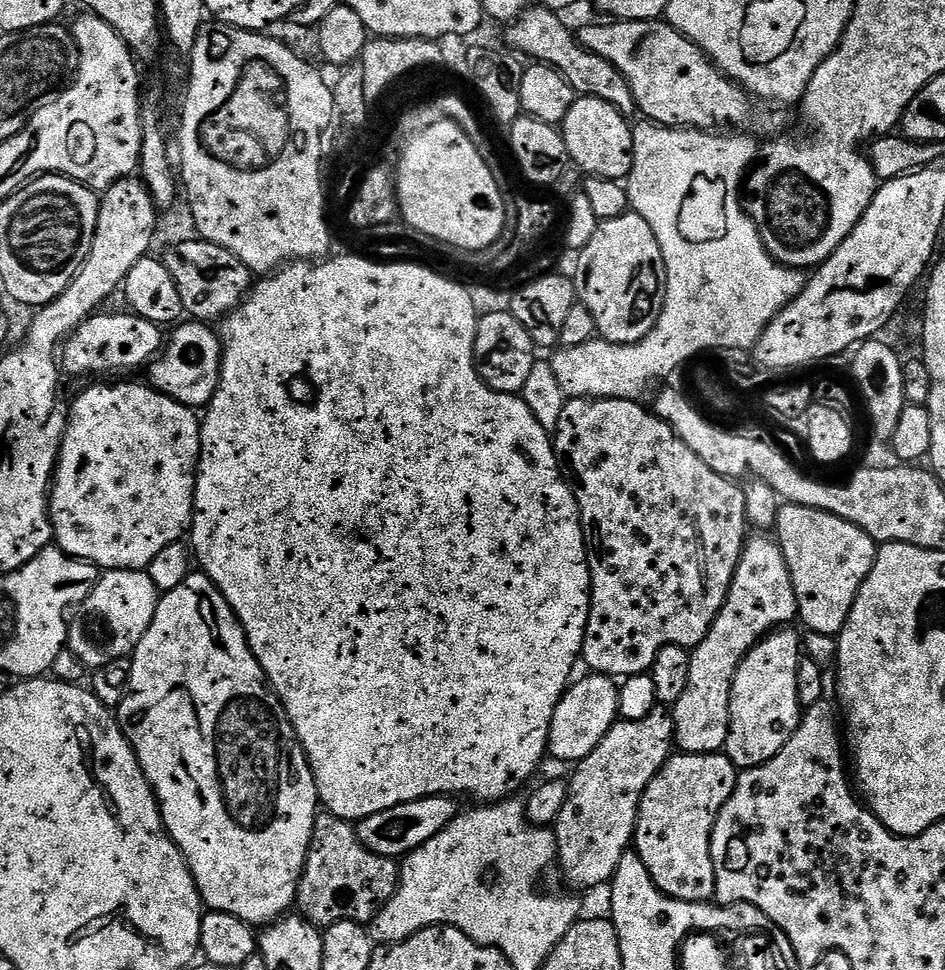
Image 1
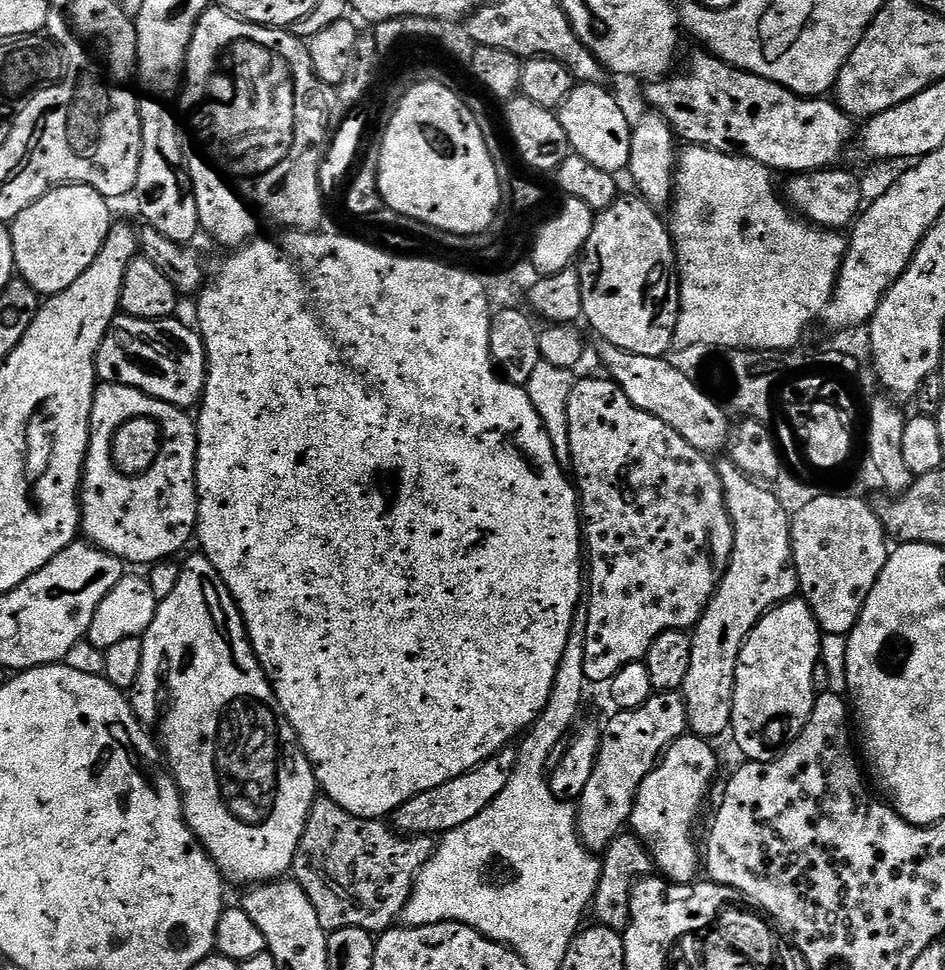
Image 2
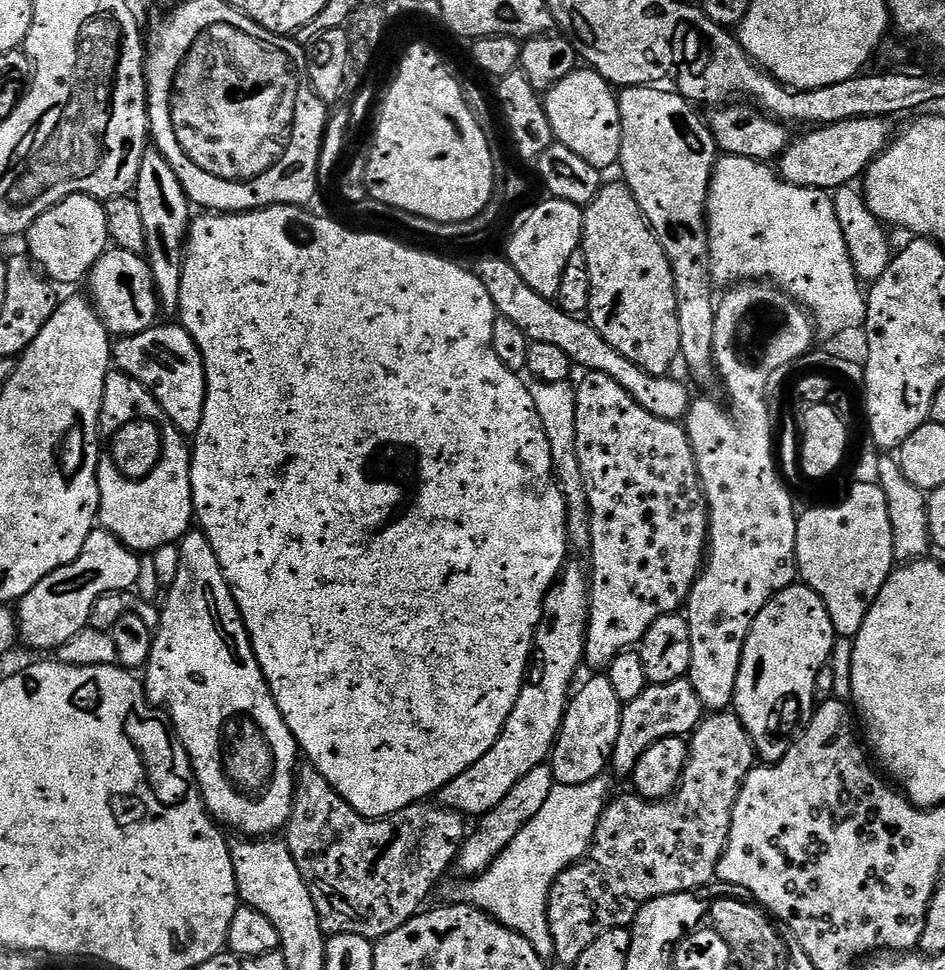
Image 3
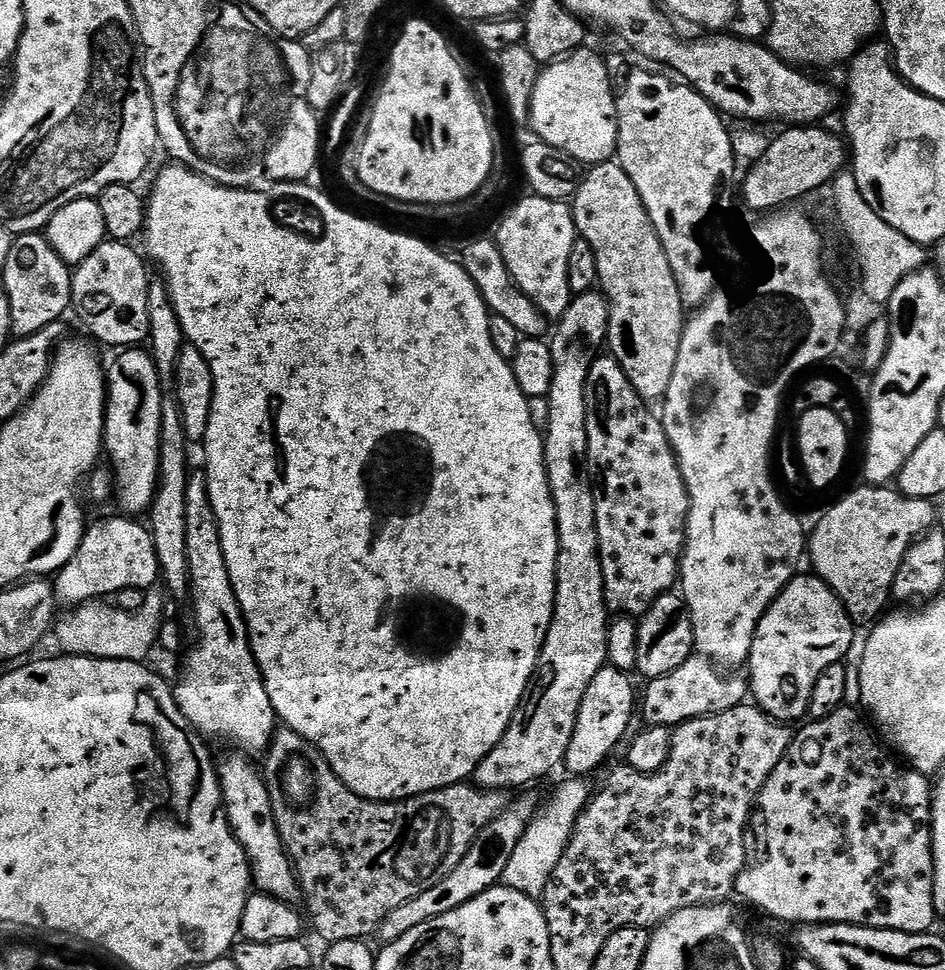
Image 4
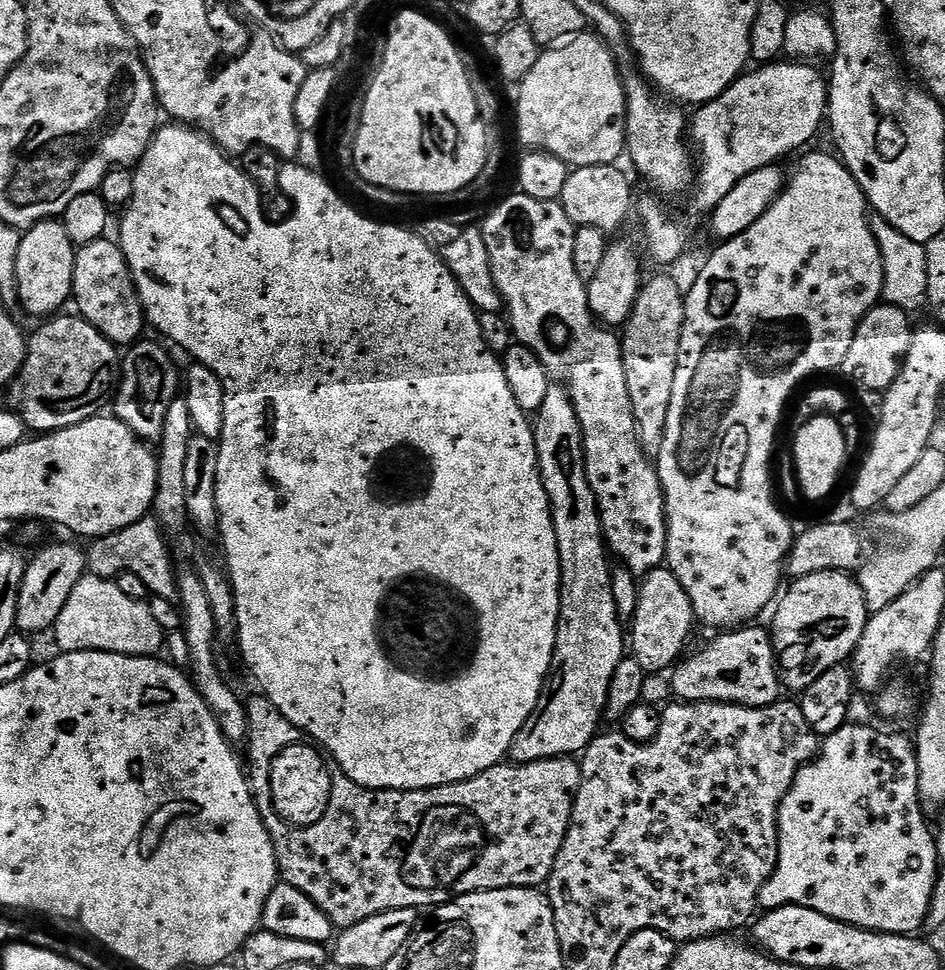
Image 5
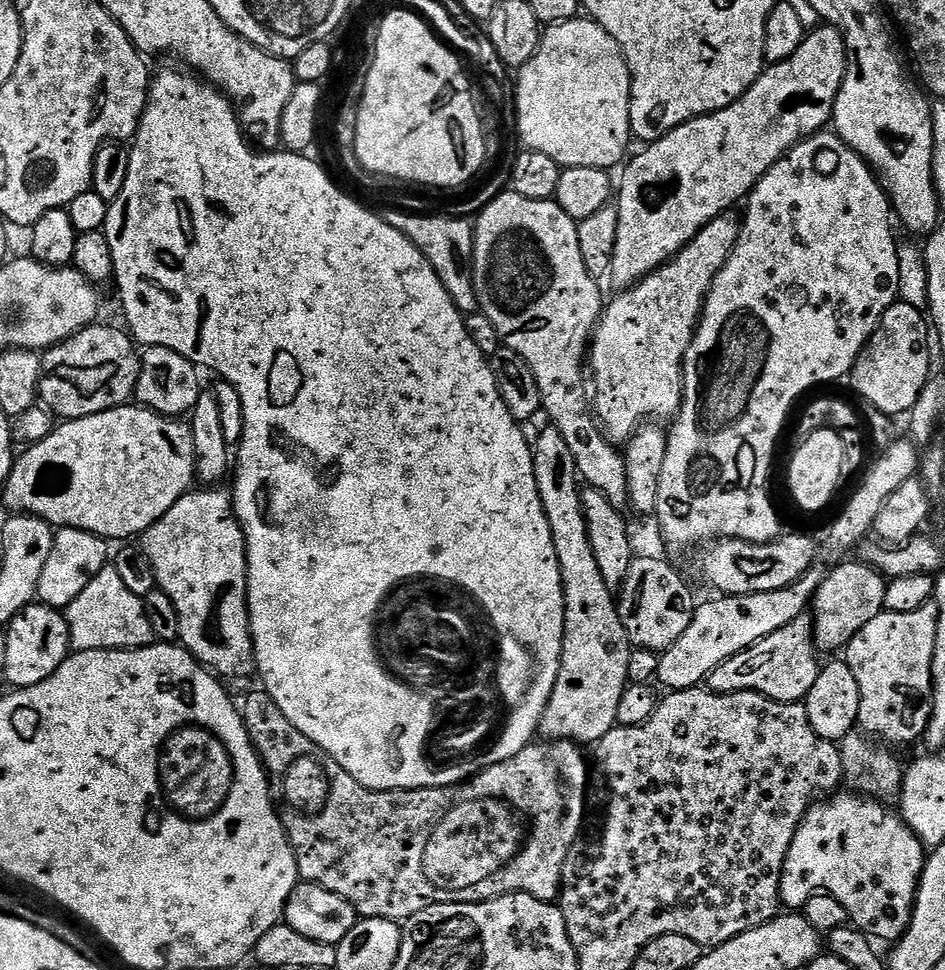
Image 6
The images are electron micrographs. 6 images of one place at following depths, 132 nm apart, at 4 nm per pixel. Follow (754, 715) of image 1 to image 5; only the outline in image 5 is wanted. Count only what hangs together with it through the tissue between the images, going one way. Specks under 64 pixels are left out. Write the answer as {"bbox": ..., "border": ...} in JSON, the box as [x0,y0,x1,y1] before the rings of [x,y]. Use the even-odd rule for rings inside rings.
{"bbox":[770,572,870,694],"border":[[[819,572],[793,579],[791,583],[788,593],[786,588],[775,605],[776,617],[770,623],[770,635],[778,653],[778,668],[783,683],[787,687],[789,684],[796,694],[803,694],[819,676],[826,674],[826,670],[837,667],[841,662],[851,661],[868,625],[870,609],[859,579],[847,572]]]}

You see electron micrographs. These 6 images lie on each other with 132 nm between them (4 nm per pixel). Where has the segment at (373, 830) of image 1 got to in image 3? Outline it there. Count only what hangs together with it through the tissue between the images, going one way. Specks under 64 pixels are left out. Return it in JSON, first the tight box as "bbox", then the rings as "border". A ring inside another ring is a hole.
{"bbox":[438,562,590,818],"border":[[[573,562],[565,563],[563,572],[557,576],[552,584],[552,589],[546,594],[544,599],[544,613],[540,619],[540,625],[536,627],[536,639],[534,641],[534,651],[530,657],[530,667],[525,675],[524,684],[520,687],[518,702],[514,710],[510,710],[510,718],[506,718],[506,726],[500,731],[500,736],[470,766],[470,770],[462,770],[458,778],[446,782],[438,794],[438,804],[441,808],[447,808],[449,812],[459,812],[465,818],[479,818],[485,816],[526,774],[530,774],[539,764],[545,763],[551,757],[552,748],[556,744],[556,739],[560,733],[560,727],[564,721],[564,712],[568,708],[570,693],[573,691],[574,683],[572,679],[576,676],[576,671],[584,664],[584,647],[586,646],[586,634],[588,633],[588,601],[590,599],[590,576]]]}

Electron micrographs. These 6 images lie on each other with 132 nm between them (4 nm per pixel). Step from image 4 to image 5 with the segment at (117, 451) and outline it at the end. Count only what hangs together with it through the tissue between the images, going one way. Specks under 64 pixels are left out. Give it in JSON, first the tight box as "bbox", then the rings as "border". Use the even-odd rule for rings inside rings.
{"bbox":[114,342,182,442],"border":[[[137,342],[127,349],[122,360],[120,382],[114,397],[114,415],[145,442],[159,442],[166,414],[182,388],[182,376],[176,373],[172,356],[160,344]]]}

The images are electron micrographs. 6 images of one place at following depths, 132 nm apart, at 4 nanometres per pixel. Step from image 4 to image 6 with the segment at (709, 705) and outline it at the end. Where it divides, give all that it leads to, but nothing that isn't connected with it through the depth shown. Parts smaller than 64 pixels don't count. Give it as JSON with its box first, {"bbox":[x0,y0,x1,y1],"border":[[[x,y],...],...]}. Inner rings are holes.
{"bbox":[706,615,822,704],"border":[[[802,615],[794,618],[792,624],[782,626],[782,630],[762,638],[756,644],[734,654],[726,662],[722,662],[722,666],[718,666],[718,670],[709,674],[706,687],[710,692],[757,692],[783,704],[795,704],[803,701],[807,697],[808,691],[814,686],[822,667],[822,660],[819,658],[821,659],[818,655],[816,641],[812,639],[812,621],[807,615]]]}

